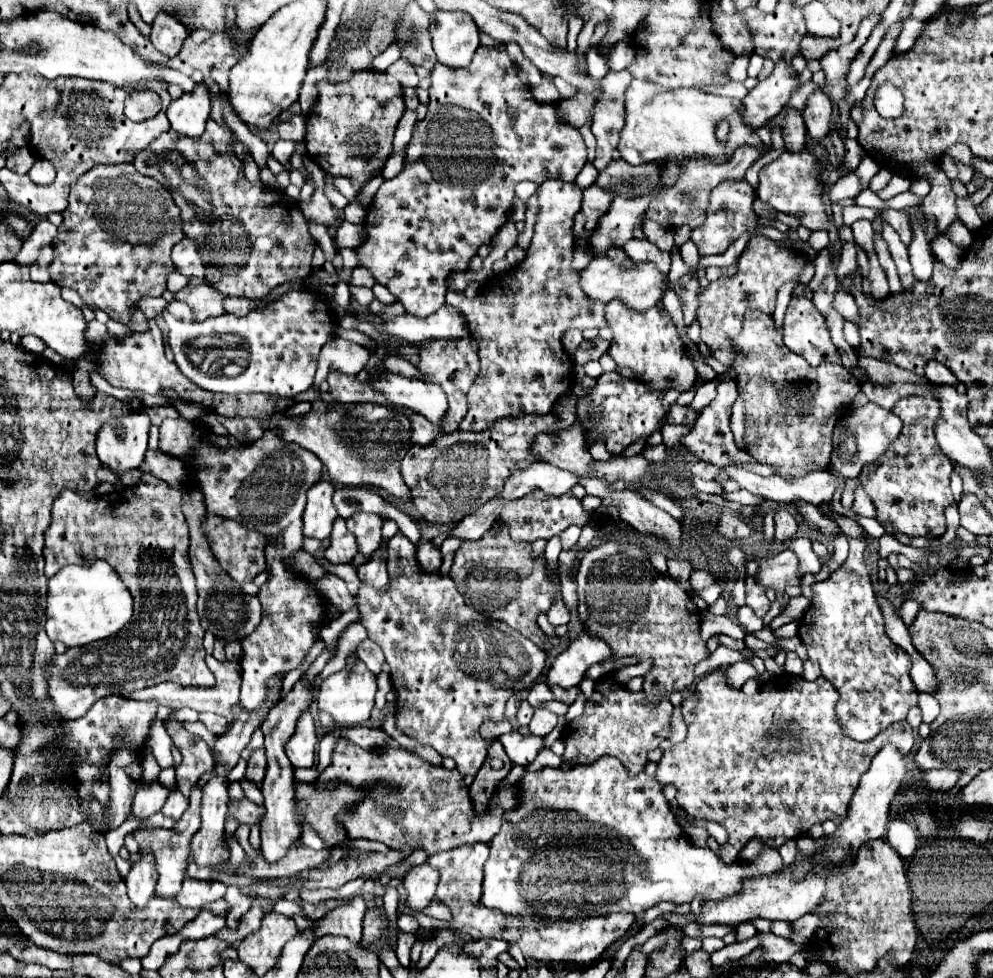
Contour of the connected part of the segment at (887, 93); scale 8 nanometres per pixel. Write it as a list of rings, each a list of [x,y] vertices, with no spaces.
[[[886,82],[875,93],[874,105],[878,113],[886,119],[895,119],[904,112],[904,96],[899,88]]]

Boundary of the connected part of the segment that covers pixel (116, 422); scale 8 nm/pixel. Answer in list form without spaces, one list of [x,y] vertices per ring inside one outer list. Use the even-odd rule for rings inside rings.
[[[144,413],[122,415],[122,419],[108,419],[96,439],[96,451],[102,463],[114,473],[136,469],[148,449],[150,419]]]

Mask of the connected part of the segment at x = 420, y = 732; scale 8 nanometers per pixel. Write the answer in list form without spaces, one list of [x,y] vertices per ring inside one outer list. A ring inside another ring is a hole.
[[[400,531],[388,541],[388,573],[390,591],[380,593],[362,585],[356,601],[368,639],[380,645],[386,663],[390,665],[398,709],[396,727],[420,745],[430,745],[442,757],[454,759],[462,775],[476,775],[488,753],[488,745],[478,733],[480,723],[484,719],[504,719],[506,701],[514,693],[528,689],[542,675],[546,667],[546,651],[518,631],[512,631],[506,623],[488,619],[468,607],[448,575],[442,575],[440,571],[434,571],[432,575],[420,571],[420,567],[416,567],[416,545]]]

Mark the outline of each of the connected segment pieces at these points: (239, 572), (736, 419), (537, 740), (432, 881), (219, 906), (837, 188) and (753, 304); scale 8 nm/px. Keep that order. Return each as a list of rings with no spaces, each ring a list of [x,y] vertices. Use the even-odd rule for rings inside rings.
[[[206,513],[206,519],[202,521],[202,531],[210,543],[210,549],[220,563],[220,567],[238,583],[252,581],[258,573],[266,571],[266,547],[272,541],[268,535],[250,531],[244,525],[240,525],[234,519],[224,519],[214,513]]]
[[[738,397],[736,403],[732,405],[730,429],[732,429],[732,433],[734,433],[736,445],[738,445],[740,449],[746,449],[746,443],[744,443],[744,405],[742,405],[742,399],[740,399],[740,397]]]
[[[518,731],[506,733],[502,737],[498,737],[498,741],[504,745],[510,761],[514,765],[528,765],[536,759],[536,755],[544,749],[544,737],[540,735],[522,735]]]
[[[424,863],[410,867],[404,879],[404,887],[408,891],[406,905],[414,911],[422,911],[424,907],[428,907],[436,895],[438,881],[440,881],[440,873],[432,865]]]
[[[220,899],[220,901],[214,901],[214,903],[204,905],[202,909],[208,909],[208,911],[212,911],[212,913],[218,915],[218,917],[226,917],[228,911],[230,911],[230,905],[228,905],[224,899]]]
[[[850,173],[842,179],[838,179],[834,183],[834,187],[830,189],[828,197],[830,201],[840,201],[840,199],[848,199],[848,197],[856,197],[860,193],[860,183],[858,183],[858,177],[856,173]]]
[[[752,235],[748,241],[748,249],[740,255],[738,273],[732,279],[712,281],[708,287],[700,291],[700,311],[698,321],[702,327],[702,341],[710,347],[712,357],[716,357],[722,365],[732,367],[738,353],[732,349],[732,339],[740,333],[744,313],[748,309],[760,309],[764,313],[774,313],[774,299],[778,287],[788,281],[798,281],[800,271],[806,265],[806,257],[794,249],[780,249],[772,239],[762,235]]]

